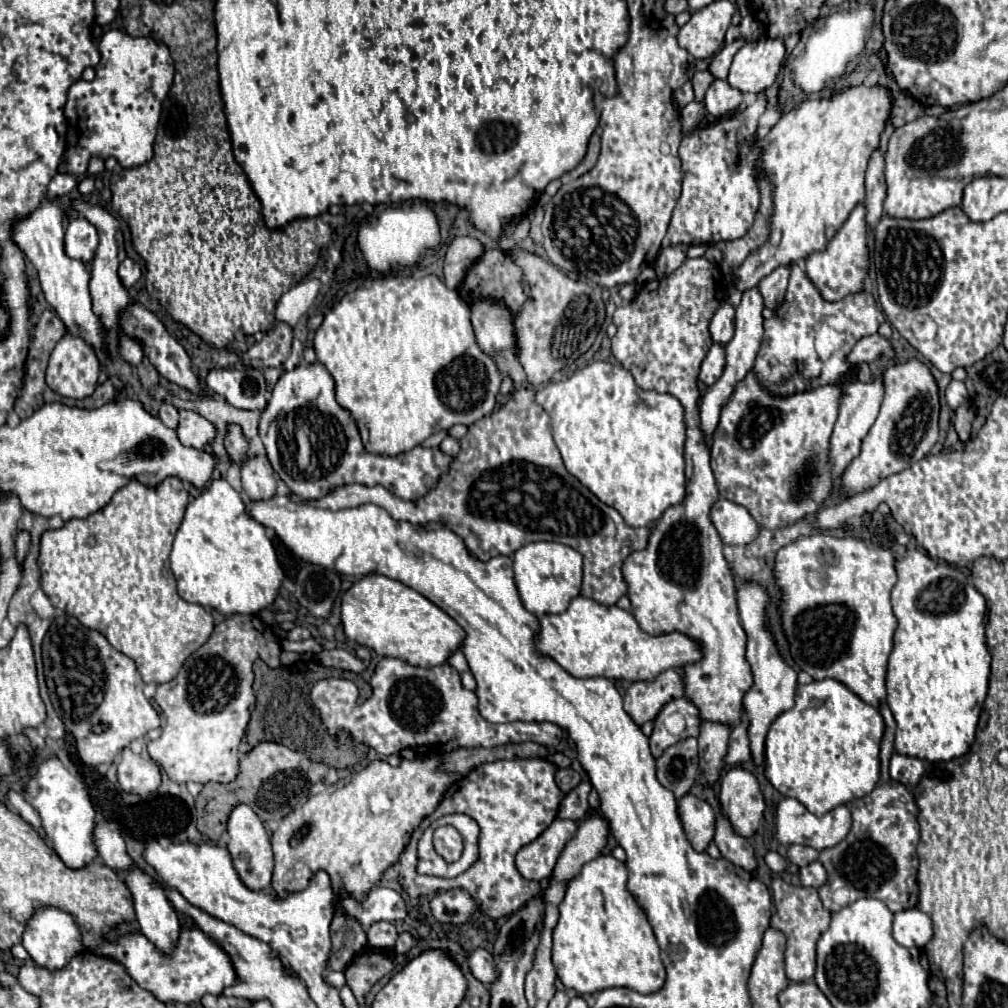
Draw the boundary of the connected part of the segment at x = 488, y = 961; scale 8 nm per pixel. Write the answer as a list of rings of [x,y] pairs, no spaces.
[[[477,947],[477,949],[471,951],[471,955],[469,955],[469,969],[471,969],[473,977],[477,977],[485,985],[489,985],[491,981],[497,979],[493,957],[491,957],[489,951],[485,951],[481,947]]]

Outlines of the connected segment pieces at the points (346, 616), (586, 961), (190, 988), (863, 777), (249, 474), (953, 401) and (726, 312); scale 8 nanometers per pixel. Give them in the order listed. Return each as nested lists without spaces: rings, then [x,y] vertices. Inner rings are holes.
[[[367,575],[343,593],[341,619],[345,635],[351,641],[357,641],[359,645],[373,649],[381,657],[399,657],[409,665],[423,665],[423,667],[443,665],[451,657],[451,653],[461,649],[465,641],[465,631],[443,609],[439,609],[435,603],[431,603],[427,597],[413,591],[411,587],[383,575]]]
[[[599,855],[593,861],[585,863],[583,869],[581,869],[581,873],[569,881],[567,891],[565,891],[565,897],[559,903],[559,921],[557,921],[555,929],[553,929],[553,965],[557,969],[559,979],[563,981],[563,985],[567,989],[575,989],[577,993],[597,993],[597,991],[609,989],[609,987],[629,987],[629,989],[639,991],[639,993],[655,993],[655,991],[659,991],[663,987],[663,983],[665,983],[665,967],[663,967],[663,961],[659,957],[659,945],[657,945],[655,933],[651,929],[651,923],[647,921],[645,911],[641,909],[641,905],[635,899],[635,895],[627,889],[627,873],[629,871],[627,871],[625,863],[617,861],[613,855]]]
[[[181,929],[179,943],[171,957],[163,955],[145,935],[131,933],[123,935],[117,941],[107,941],[103,947],[91,949],[97,955],[111,957],[125,965],[129,975],[147,991],[151,991],[159,1001],[181,1001],[195,1003],[201,1001],[203,995],[219,995],[225,987],[235,983],[235,971],[229,961],[229,955],[213,943],[201,929]]]
[[[823,679],[799,685],[795,707],[781,713],[769,727],[765,741],[765,775],[779,793],[801,801],[811,813],[823,815],[839,805],[851,803],[855,797],[865,797],[875,789],[879,781],[879,745],[883,733],[885,723],[879,709],[865,703],[843,683]]]
[[[253,455],[241,467],[243,491],[249,501],[267,501],[275,497],[275,473],[263,455]]]
[[[953,379],[953,381],[949,383],[947,391],[945,391],[945,399],[947,399],[947,405],[955,411],[961,403],[967,401],[967,387],[965,387],[965,383]]]
[[[723,303],[709,325],[711,337],[715,343],[729,343],[729,339],[733,337],[733,329],[735,329],[735,309],[729,303]]]

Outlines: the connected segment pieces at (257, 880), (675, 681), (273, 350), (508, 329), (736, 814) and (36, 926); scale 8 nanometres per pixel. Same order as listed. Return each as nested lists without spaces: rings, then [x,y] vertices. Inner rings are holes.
[[[235,805],[229,819],[227,819],[227,851],[231,853],[233,865],[243,881],[253,891],[263,891],[271,885],[271,873],[273,873],[273,851],[271,851],[271,839],[261,823],[261,819],[255,815],[255,811],[249,805]]]
[[[665,671],[665,673],[661,673],[653,681],[637,681],[637,683],[631,683],[631,687],[627,689],[627,693],[623,697],[623,701],[625,701],[623,707],[627,709],[629,717],[641,727],[643,723],[653,721],[657,717],[659,709],[663,709],[663,705],[667,705],[669,701],[679,699],[683,695],[685,695],[685,683],[683,683],[681,673],[677,673],[677,671]]]
[[[278,322],[273,331],[265,333],[261,341],[257,341],[247,353],[241,355],[241,361],[247,367],[279,367],[289,357],[293,341],[293,327]]]
[[[489,299],[475,301],[471,305],[471,321],[475,327],[477,341],[485,353],[491,357],[499,349],[515,351],[515,337],[513,337],[513,319],[511,313]]]
[[[743,767],[727,769],[721,775],[719,801],[735,831],[749,837],[757,831],[763,819],[765,801],[755,775]]]
[[[55,907],[39,909],[33,915],[33,919],[27,923],[27,929],[23,933],[23,947],[27,949],[27,953],[31,955],[31,959],[39,967],[45,967],[45,969],[51,969],[51,971],[63,969],[63,965],[67,965],[79,951],[83,951],[81,933],[79,933],[75,919],[69,913],[55,909]]]

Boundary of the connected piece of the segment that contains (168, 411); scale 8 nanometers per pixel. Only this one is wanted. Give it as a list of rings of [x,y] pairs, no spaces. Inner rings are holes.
[[[161,403],[161,405],[159,405],[159,419],[161,419],[167,427],[175,429],[175,427],[177,427],[177,421],[179,421],[179,411],[177,411],[171,403]]]

